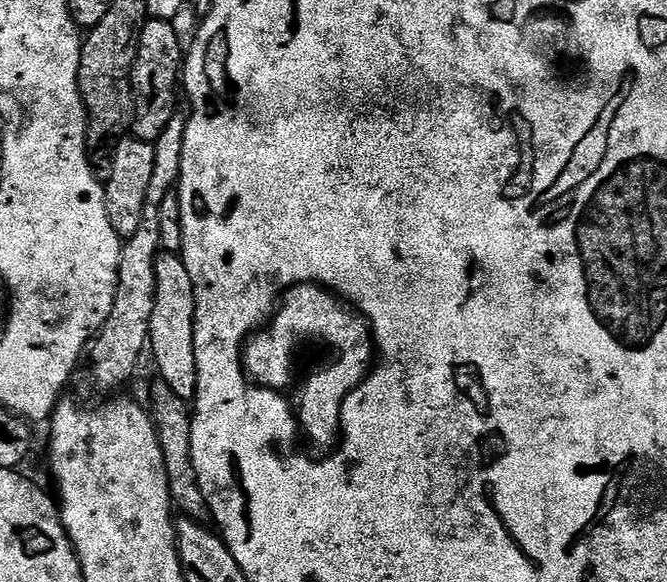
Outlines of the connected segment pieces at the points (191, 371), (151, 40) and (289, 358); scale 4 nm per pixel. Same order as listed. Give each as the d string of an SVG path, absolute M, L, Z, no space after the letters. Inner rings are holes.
M161 254L156 258L156 265L154 266L154 274L158 278L158 290L154 298L154 314L150 318L150 330L148 331L148 348L150 349L150 356L152 352L152 360L156 363L159 379L166 382L166 386L170 386L170 390L174 390L174 394L178 394L178 398L182 398L186 402L192 402L196 399L196 387L198 386L198 370L194 362L194 310L196 303L194 302L194 282L190 278L190 270L186 270L184 265L184 257L180 254Z
M147 19L144 21L144 28L140 31L140 44L136 50L136 60L133 62L132 66L132 97L134 98L134 114L132 115L132 126L130 129L131 135L137 140L147 140L149 142L155 142L157 138L162 134L162 130L166 130L166 122L170 122L170 118L178 110L178 104L176 104L176 92L178 96L178 89L182 84L182 48L180 52L180 36L176 33L177 25L170 20L154 20Z
M298 284L284 293L267 325L255 333L242 349L242 367L259 387L284 390L292 380L292 363L296 360L296 351L303 344L325 344L328 347L328 352L332 355L328 364L322 365L317 372L309 374L308 381L300 388L300 397L294 400L299 431L303 435L305 432L309 442L317 444L318 447L324 448L323 450L331 449L339 441L342 406L350 393L364 381L374 360L374 341L367 323L355 311L352 313L347 310L352 311L345 307L331 291L315 284Z

